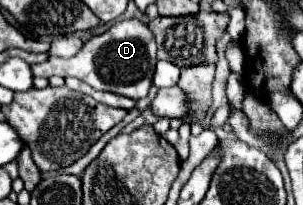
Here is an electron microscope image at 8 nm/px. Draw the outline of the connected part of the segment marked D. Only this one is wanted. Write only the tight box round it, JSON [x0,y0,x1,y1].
[30,18,156,100]

